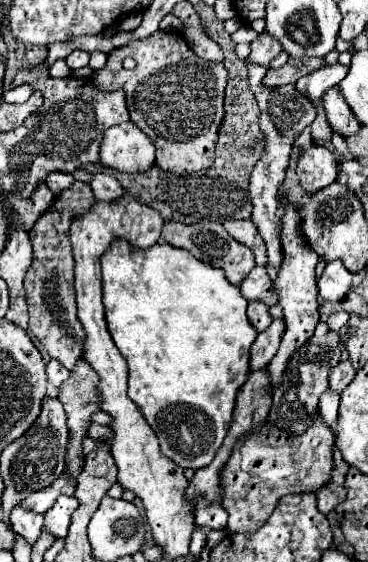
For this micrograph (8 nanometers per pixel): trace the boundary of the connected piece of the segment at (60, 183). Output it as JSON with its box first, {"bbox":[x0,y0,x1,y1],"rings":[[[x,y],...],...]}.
{"bbox":[46,172,74,194],"rings":[[[50,172],[48,178],[46,178],[46,184],[48,184],[48,188],[50,188],[54,194],[60,194],[60,192],[66,190],[72,182],[74,182],[74,174],[64,174],[64,172]]]}

